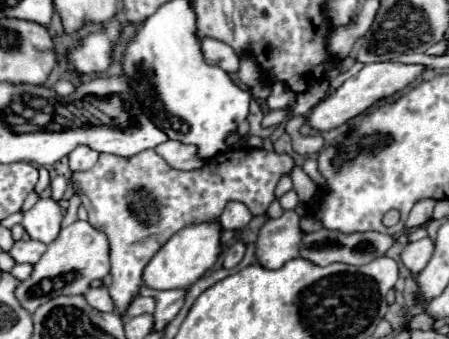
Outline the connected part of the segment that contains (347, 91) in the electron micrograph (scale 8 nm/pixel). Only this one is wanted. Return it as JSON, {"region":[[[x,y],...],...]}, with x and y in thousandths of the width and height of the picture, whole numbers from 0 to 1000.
{"region":[[[820,186],[811,192],[793,221],[771,233],[744,274],[722,286],[686,339],[686,363],[704,386],[735,386],[744,375],[757,375],[784,345],[811,333],[820,316],[829,316],[851,286],[869,286],[873,274],[900,263],[909,245],[918,245],[935,215],[944,209],[940,192],[895,192],[895,186]]]}

